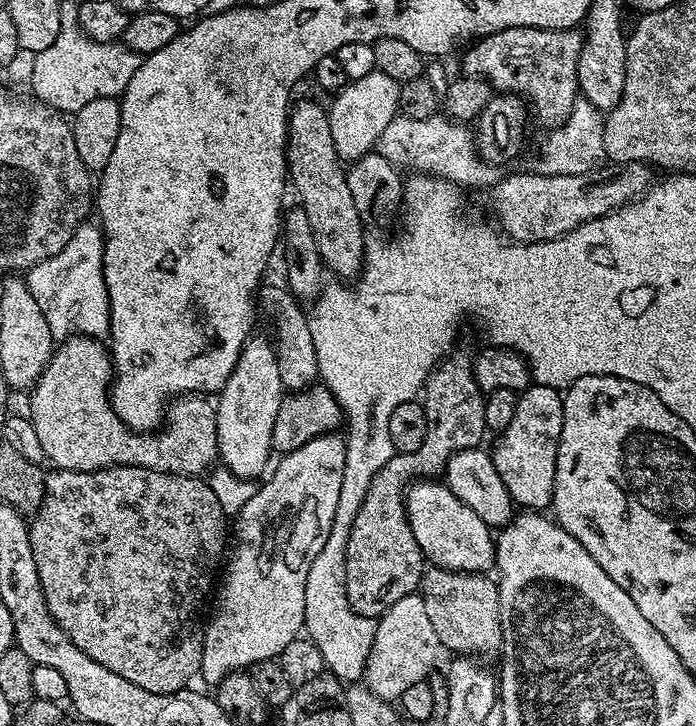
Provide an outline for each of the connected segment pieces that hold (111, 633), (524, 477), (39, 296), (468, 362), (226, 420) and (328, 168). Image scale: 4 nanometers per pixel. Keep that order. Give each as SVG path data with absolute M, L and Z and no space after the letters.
M113 464L112 467L100 468L97 472L75 472L66 468L49 471L44 481L44 497L28 525L30 546L34 550L34 562L44 591L44 602L60 629L74 642L74 646L94 658L94 662L106 666L106 670L114 670L114 674L122 674L126 682L134 682L134 686L142 686L142 690L150 690L154 694L170 696L183 693L191 685L188 683L191 682L192 675L195 677L199 673L202 662L205 625L202 616L200 620L200 607L212 588L212 575L215 574L216 567L219 564L221 567L226 556L224 523L226 517L222 506L218 506L218 497L214 495L214 490L210 490L207 479L200 476L180 476L177 472L159 472L133 464Z
M533 383L519 393L510 422L499 433L490 455L506 490L524 510L544 510L551 505L558 442L564 421L564 397L557 389Z
M70 238L70 242L66 242L66 246L58 250L58 254L27 269L26 279L30 286L30 294L34 294L34 302L42 306L42 314L46 314L46 322L50 326L53 337L67 338L73 333L107 333L109 327L106 282L96 284L96 288L91 290L76 293L72 288L72 268L76 268L76 240Z
M453 350L437 364L422 389L426 439L418 450L393 454L390 462L374 474L374 482L370 482L370 490L366 490L366 498L354 518L354 526L346 542L348 580L344 583L348 605L360 616L379 618L385 610L394 606L394 602L398 602L398 598L413 595L421 587L426 561L410 530L404 501L413 481L439 477L455 452L481 447L482 441L468 433L472 424L482 430L488 428L486 394L478 386L472 362L471 355Z
M259 334L253 335L240 351L240 360L215 401L218 434L216 450L223 467L229 468L234 475L256 478L264 467L269 467L268 455L274 452L274 418L278 418L278 406L285 392L275 347L269 337L267 340Z
M297 99L291 105L288 118L288 175L291 187L296 187L300 195L299 207L306 210L306 216L310 218L310 230L314 230L314 242L316 253L324 261L325 269L336 276L355 277L364 267L364 224L362 214L358 206L354 206L354 198L350 194L348 185L348 173L342 163L338 150L334 146L334 134L330 134L330 122L325 105L320 105L316 100Z

